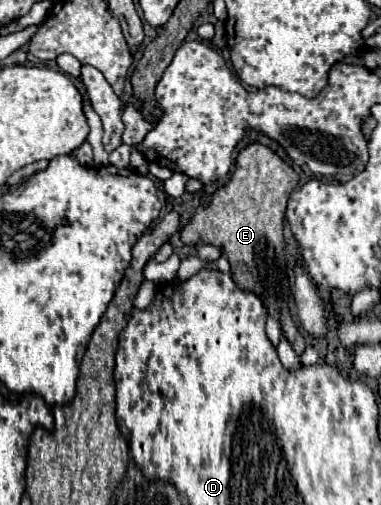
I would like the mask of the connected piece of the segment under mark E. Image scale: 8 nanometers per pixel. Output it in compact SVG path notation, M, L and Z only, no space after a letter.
M252 142L244 150L240 150L230 180L210 196L208 204L196 208L196 214L182 228L180 240L188 246L196 246L194 242L220 246L230 260L230 272L236 286L240 290L256 294L262 300L268 314L280 322L284 338L290 342L292 350L302 356L306 342L296 330L296 324L294 328L290 328L290 286L284 264L286 242L282 236L286 202L292 190L296 188L296 182L298 174L292 170L292 166L288 166L268 146Z

